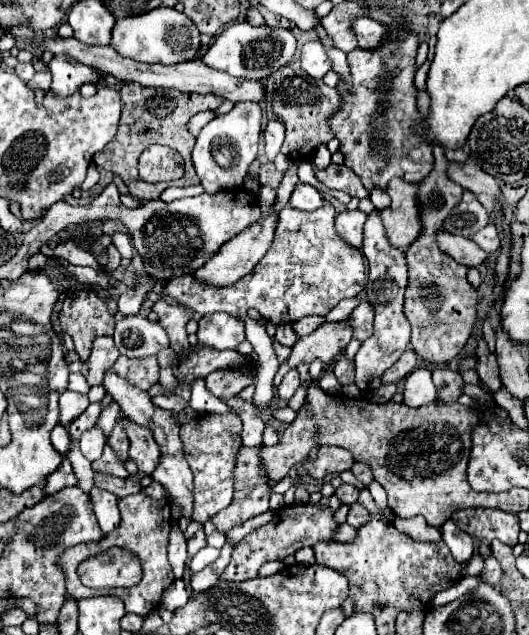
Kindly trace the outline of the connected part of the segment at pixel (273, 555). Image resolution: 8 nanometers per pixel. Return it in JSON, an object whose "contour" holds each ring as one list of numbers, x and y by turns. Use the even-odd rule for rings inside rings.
{"contour":[[332,495,328,499,322,499,318,505,288,505,282,507,280,511,276,511,278,515,262,525,260,529,252,531,250,535,246,535,232,551,232,561,230,565,224,569,222,579,226,581,248,581,258,577,258,571,264,563,268,561,282,561,288,555,294,555,300,547,314,547,320,541,332,541,336,531,338,531,338,523,334,521,334,513,338,511,342,503]]}

